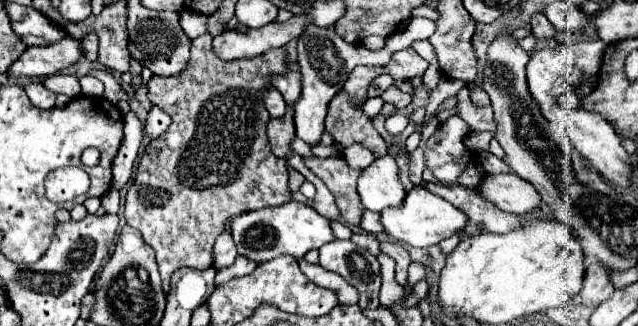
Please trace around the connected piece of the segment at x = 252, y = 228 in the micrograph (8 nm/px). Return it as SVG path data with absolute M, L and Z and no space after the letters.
M295 201L237 215L231 221L231 233L237 245L237 255L243 255L255 263L265 263L279 255L291 255L295 259L301 259L307 251L321 249L325 243L335 239L327 217L321 217L311 205Z

